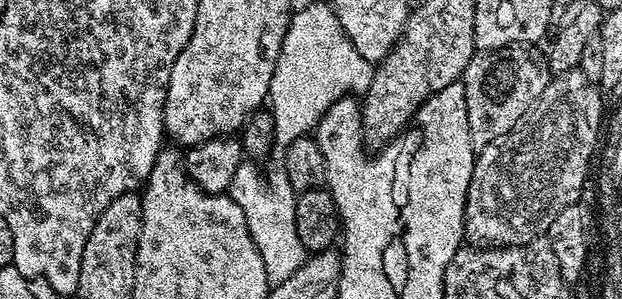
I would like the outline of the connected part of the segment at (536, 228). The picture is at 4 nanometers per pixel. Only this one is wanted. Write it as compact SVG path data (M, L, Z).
M581 70L569 71L549 79L539 103L556 104L544 112L537 124L508 133L495 144L479 149L476 165L470 174L464 211L464 238L472 246L515 246L547 237L550 223L566 206L577 203L588 180L588 159L597 151L596 139L602 136L600 115L604 108L595 83Z

